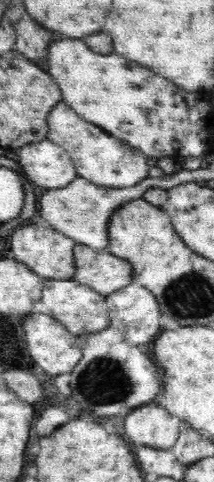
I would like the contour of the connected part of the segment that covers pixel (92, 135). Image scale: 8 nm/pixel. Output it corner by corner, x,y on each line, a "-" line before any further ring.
63,100
58,101
47,114
48,139
58,144
70,156
78,177
89,180
96,186
106,188
130,188
148,177
147,159
140,149
133,148
111,136
98,125
86,121
74,112

